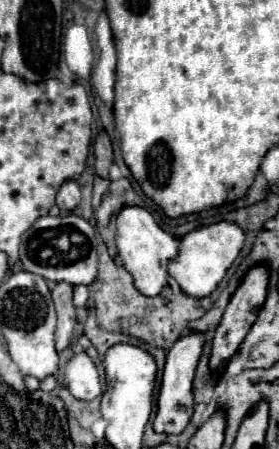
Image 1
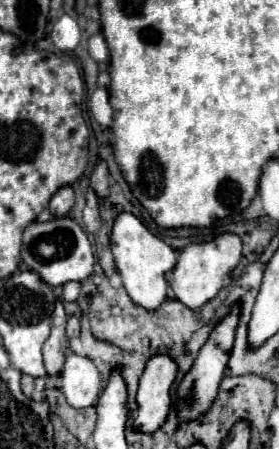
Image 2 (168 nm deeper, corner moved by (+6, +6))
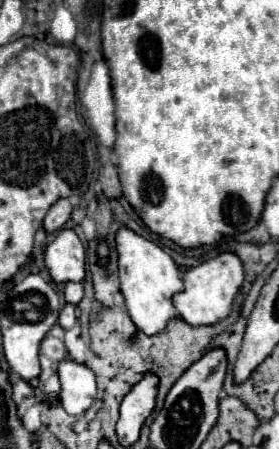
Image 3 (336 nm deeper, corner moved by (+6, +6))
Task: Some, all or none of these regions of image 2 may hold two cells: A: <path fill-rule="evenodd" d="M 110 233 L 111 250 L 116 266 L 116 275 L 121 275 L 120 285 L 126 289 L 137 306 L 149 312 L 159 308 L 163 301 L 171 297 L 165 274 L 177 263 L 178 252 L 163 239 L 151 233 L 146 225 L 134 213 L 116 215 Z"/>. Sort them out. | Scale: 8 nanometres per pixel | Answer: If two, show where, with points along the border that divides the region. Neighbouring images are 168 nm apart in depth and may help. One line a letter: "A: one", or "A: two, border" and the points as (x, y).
A: one

